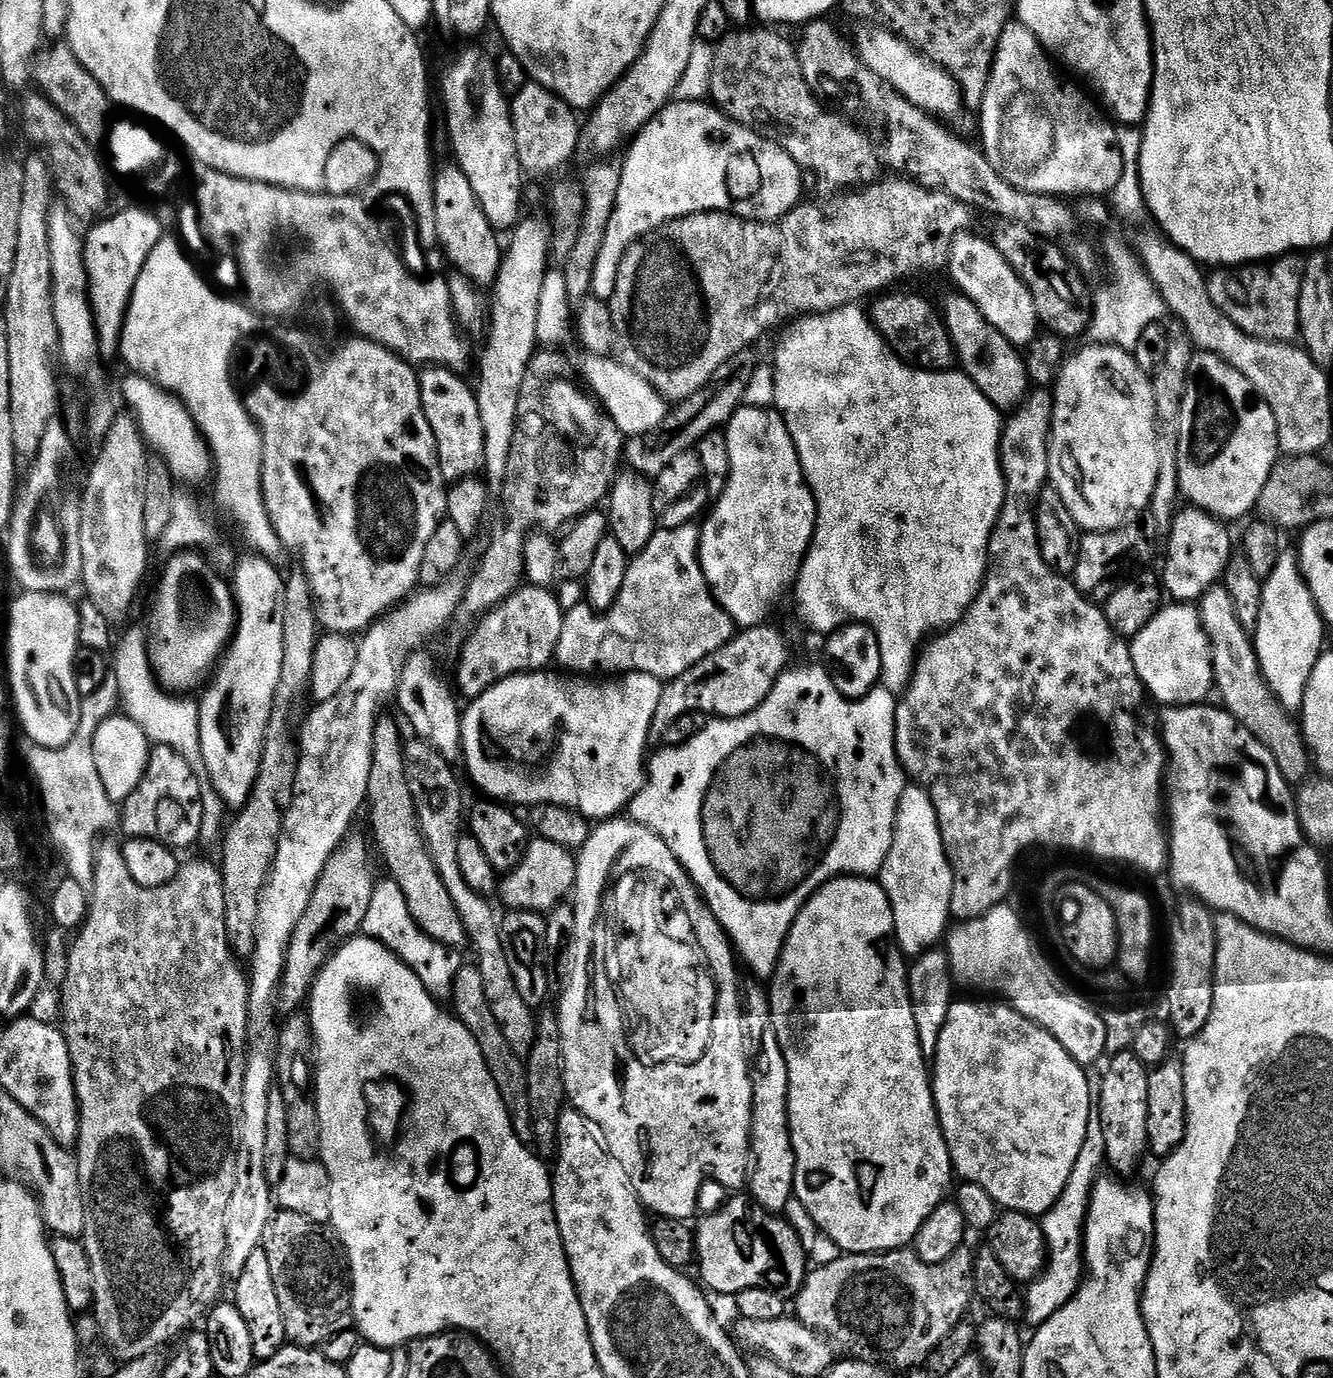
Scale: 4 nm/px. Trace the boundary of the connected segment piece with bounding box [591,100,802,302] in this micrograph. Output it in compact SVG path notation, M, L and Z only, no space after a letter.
M681 100L679 102L669 102L632 141L632 149L628 152L628 157L622 160L620 170L620 185L618 186L618 198L614 206L614 214L610 218L610 226L606 230L606 242L602 242L602 254L598 254L598 262L594 266L594 278L592 279L591 295L597 300L605 302L611 301L614 294L614 286L616 285L616 275L620 269L622 258L626 254L626 250L639 242L639 240L648 235L649 232L656 231L663 224L667 224L670 220L680 220L683 216L693 216L696 212L730 212L733 216L740 216L743 220L778 220L787 212L792 211L801 203L800 188L802 188L802 178L794 178L794 158L790 158L790 154L786 154L786 150L782 150L773 140L766 140L758 133L743 128L741 124L736 124L733 120L729 120L719 108L708 102L699 100Z

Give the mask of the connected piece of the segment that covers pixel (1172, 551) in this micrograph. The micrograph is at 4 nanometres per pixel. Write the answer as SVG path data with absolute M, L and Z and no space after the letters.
M1191 506L1177 511L1172 520L1172 527L1167 529L1168 549L1164 552L1164 572L1162 571L1162 588L1167 599L1172 602L1196 602L1205 596L1209 590L1217 587L1223 581L1228 563L1234 556L1232 551L1232 536L1225 525L1216 517L1208 515L1200 508Z

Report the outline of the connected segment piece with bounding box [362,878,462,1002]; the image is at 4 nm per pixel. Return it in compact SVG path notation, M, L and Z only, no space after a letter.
M385 878L377 883L374 894L370 894L370 906L366 909L362 932L371 940L382 942L382 946L390 949L406 966L410 966L410 970L418 974L422 986L426 986L428 993L437 1002L451 1001L454 978L462 963L461 953L457 949L446 947L445 944L439 944L418 927L396 880Z

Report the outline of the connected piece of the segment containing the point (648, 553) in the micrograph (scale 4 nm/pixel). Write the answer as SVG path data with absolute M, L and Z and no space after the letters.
M689 522L681 523L676 528L661 527L650 538L650 542L646 546L646 550L642 550L637 556L631 557L628 569L626 570L626 578L622 582L622 590L618 590L616 600L604 611L597 611L591 604L581 602L573 608L569 607L564 614L562 622L562 638L558 638L558 646L556 647L555 663L561 664L564 669L572 674L623 674L626 672L645 672L654 678L658 678L661 682L667 682L678 678L682 674L686 674L686 670L690 670L698 662L702 662L710 654L714 654L722 646L726 646L732 641L732 637L737 635L738 629L733 624L731 618L720 609L716 599L708 590L708 583L702 574L700 566L700 528L697 525L688 524Z

